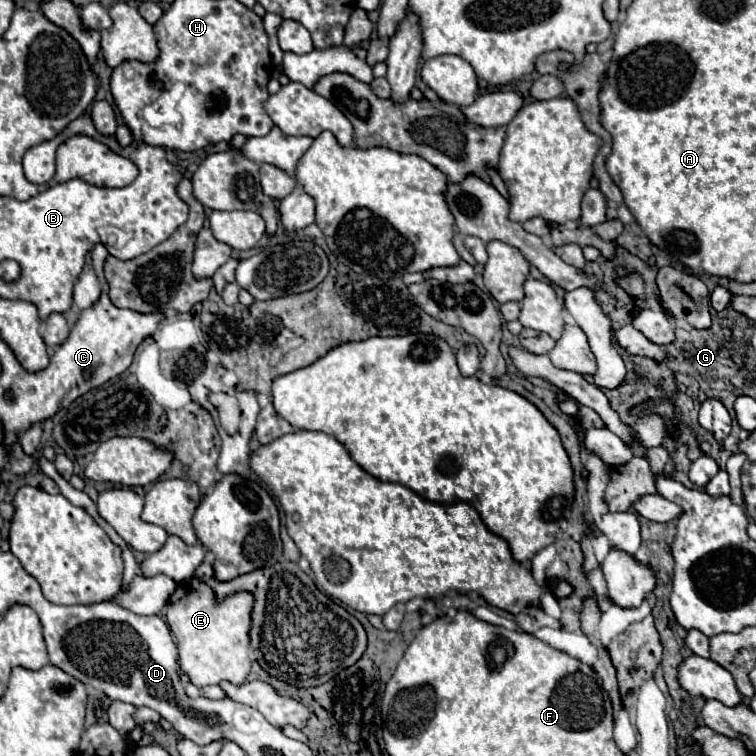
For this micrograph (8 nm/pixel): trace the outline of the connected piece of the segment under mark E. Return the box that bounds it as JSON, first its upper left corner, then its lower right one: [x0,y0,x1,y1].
[168,578,254,688]

